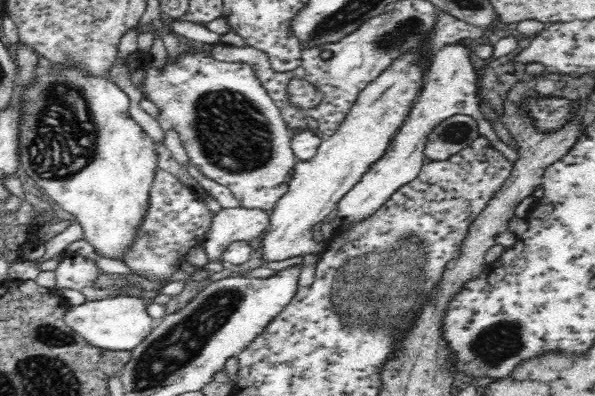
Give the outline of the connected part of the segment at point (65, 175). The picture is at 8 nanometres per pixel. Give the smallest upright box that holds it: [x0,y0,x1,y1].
[16,65,159,260]

